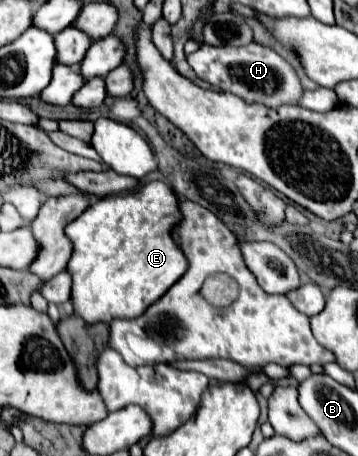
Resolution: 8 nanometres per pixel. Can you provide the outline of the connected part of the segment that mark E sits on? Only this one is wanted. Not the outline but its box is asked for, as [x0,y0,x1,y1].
[67,182,187,326]

